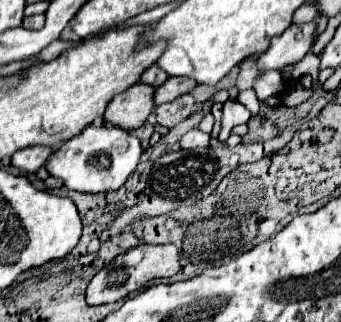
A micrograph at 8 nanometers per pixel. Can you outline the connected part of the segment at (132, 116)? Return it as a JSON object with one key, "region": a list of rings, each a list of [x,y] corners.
{"region":[[[139,82],[111,100],[105,112],[105,122],[125,130],[139,128],[145,124],[147,116],[155,108],[153,98],[155,98],[155,86]]]}

